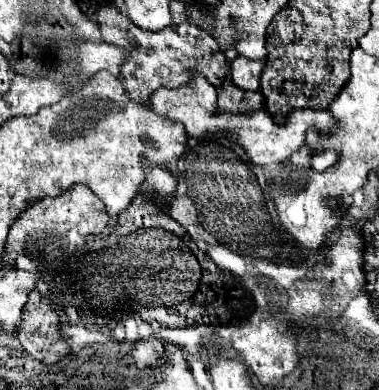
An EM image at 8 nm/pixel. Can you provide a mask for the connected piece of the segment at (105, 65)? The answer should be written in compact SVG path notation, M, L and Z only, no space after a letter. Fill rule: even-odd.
M85 43L79 49L79 63L81 63L81 75L89 77L101 69L107 69L113 75L119 75L119 63L127 57L125 51L119 51L119 47L111 47L109 43L93 45Z

